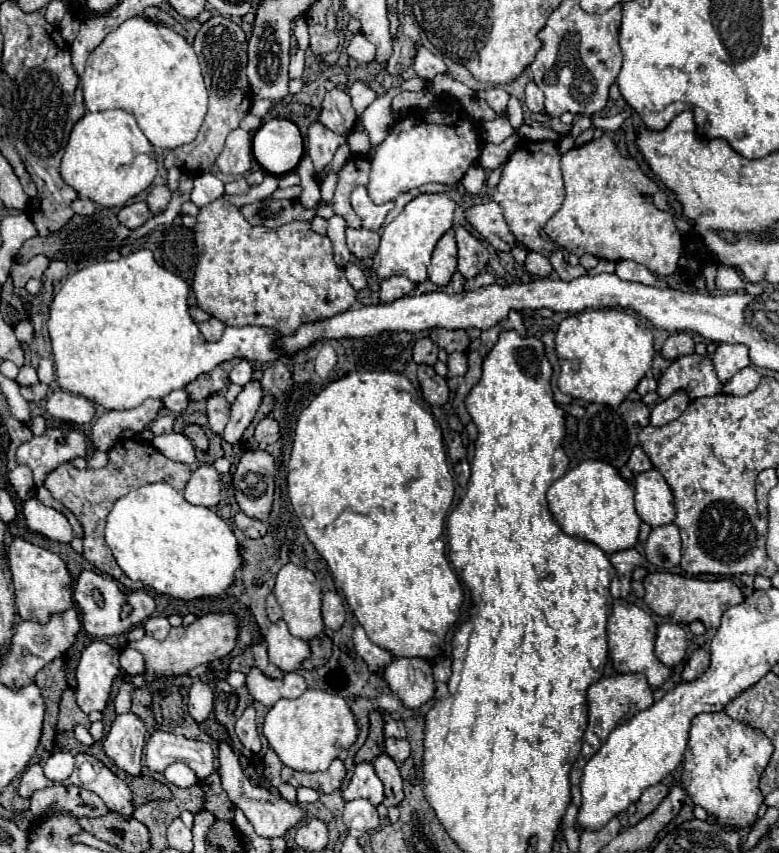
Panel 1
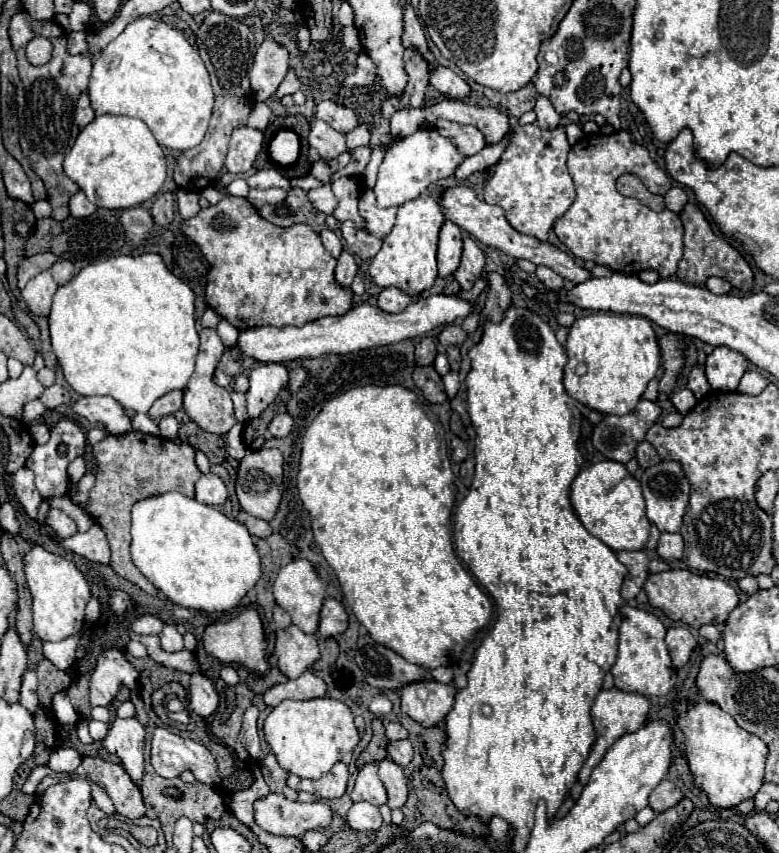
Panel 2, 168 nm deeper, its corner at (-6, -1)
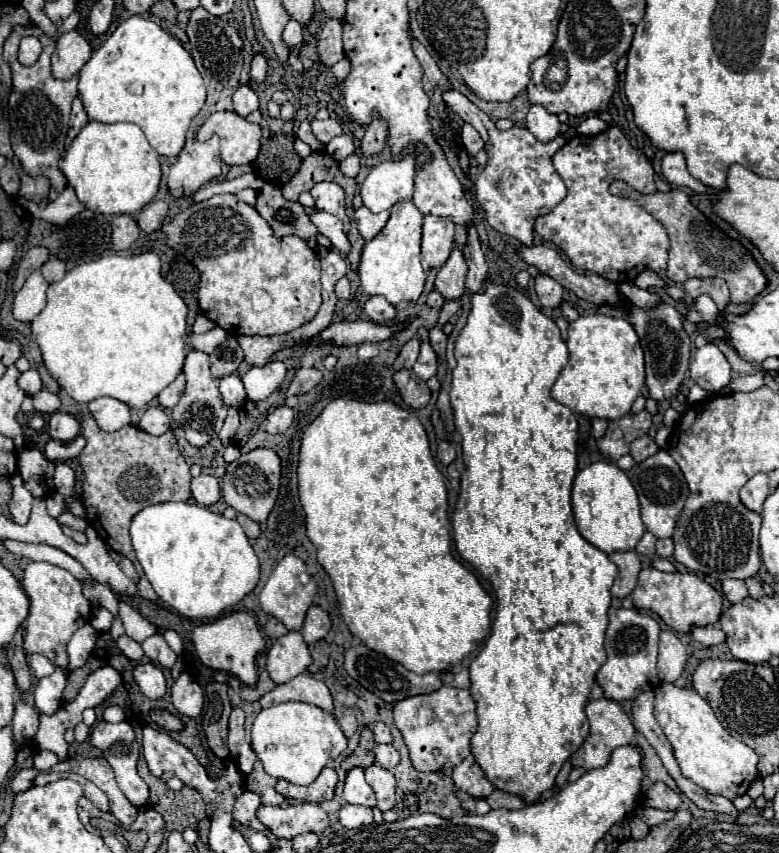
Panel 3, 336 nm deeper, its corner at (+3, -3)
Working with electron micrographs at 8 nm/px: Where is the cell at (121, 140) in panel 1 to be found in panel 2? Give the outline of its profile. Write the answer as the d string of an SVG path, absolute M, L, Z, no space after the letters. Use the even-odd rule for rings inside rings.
M101 115L95 117L93 123L89 123L77 137L73 149L65 155L63 169L69 179L73 179L79 189L85 191L87 199L95 203L97 207L105 209L129 209L135 205L141 205L145 201L151 201L163 187L163 181L167 177L167 161L165 155L155 141L151 129L135 117L125 115Z

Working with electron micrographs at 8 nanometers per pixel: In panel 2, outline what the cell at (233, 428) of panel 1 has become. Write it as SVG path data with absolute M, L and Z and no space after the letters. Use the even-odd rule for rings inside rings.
M263 363L249 371L251 387L245 393L249 419L259 417L263 409L275 401L287 379L289 379L289 371L283 363Z

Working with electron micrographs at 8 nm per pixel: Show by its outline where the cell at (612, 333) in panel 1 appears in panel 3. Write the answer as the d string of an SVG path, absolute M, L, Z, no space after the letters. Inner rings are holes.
M588 315L568 325L566 339L570 361L552 385L550 395L574 413L600 419L620 419L644 387L644 353L640 339L628 319L610 315Z

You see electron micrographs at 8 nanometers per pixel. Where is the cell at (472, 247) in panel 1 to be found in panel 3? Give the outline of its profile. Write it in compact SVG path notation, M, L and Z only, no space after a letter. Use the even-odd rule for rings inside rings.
M458 247L452 249L448 261L444 267L440 267L436 277L436 291L444 295L444 299L458 299L464 293L464 281L466 281L468 265L464 261L464 255Z

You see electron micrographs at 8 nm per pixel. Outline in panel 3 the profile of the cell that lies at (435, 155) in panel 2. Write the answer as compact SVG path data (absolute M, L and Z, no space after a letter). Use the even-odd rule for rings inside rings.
M414 151L372 167L360 187L362 201L372 213L380 213L394 203L412 197L416 157L418 153Z

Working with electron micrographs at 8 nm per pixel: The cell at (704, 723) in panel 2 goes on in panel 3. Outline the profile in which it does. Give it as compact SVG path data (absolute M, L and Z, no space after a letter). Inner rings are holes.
M660 683L656 687L654 717L674 749L682 775L692 779L704 791L736 799L748 791L754 779L758 779L758 755L720 725L712 707L696 691L682 689L672 683Z

